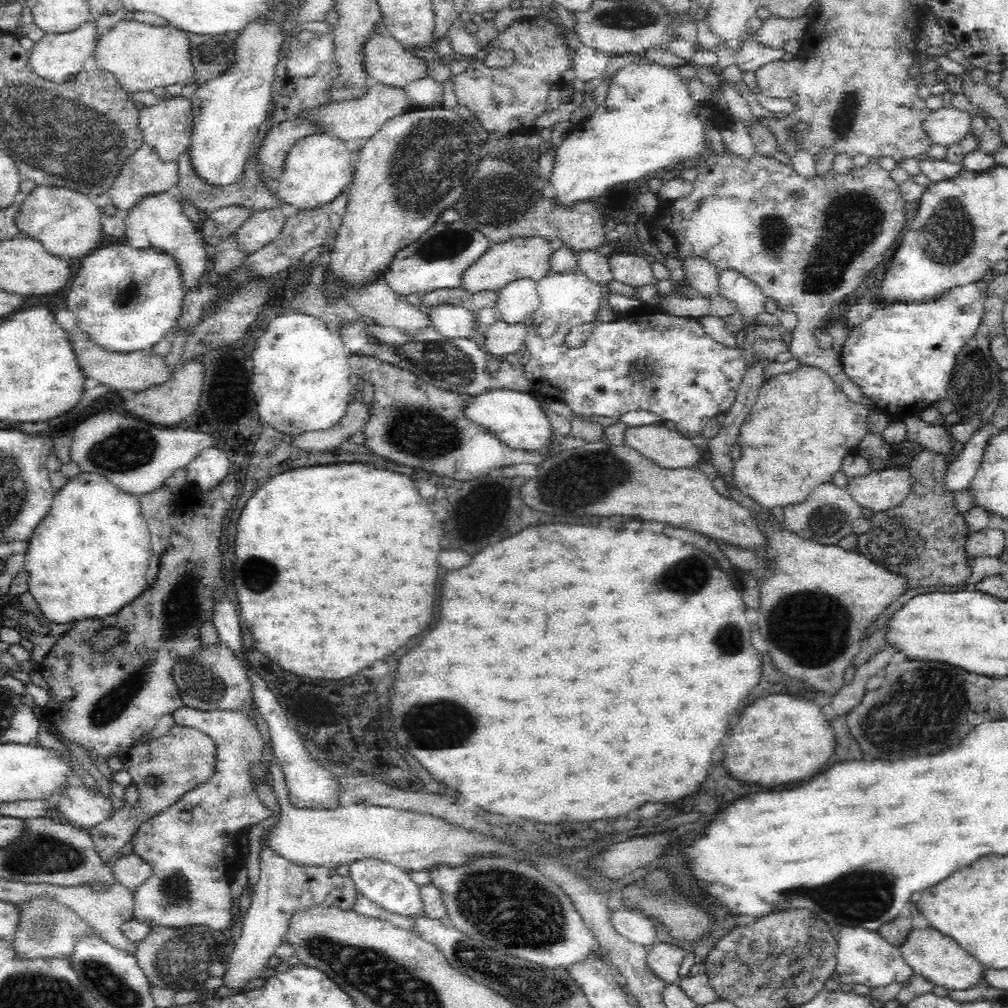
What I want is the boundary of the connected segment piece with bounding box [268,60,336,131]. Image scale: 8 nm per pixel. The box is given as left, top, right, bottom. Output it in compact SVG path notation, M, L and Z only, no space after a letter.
M322 63L314 76L274 76L271 86L272 112L268 131L281 122L295 119L309 109L319 108L326 102L326 88L336 76L336 63Z

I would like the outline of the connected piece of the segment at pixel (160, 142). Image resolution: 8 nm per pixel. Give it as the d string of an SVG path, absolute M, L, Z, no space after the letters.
M166 95L160 98L156 104L142 106L139 110L139 123L144 140L151 144L162 160L177 160L180 154L186 152L192 132L192 107L191 99Z

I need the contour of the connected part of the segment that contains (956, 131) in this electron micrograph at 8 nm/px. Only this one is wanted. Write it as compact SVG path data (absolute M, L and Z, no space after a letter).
M948 106L931 111L923 122L926 134L934 144L950 146L972 130L973 117L964 109Z

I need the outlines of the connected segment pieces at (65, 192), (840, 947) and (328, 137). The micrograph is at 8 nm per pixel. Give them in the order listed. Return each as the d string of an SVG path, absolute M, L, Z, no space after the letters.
M37 186L28 196L22 198L22 212L17 216L17 225L22 236L38 240L48 253L79 259L100 248L101 238L104 236L101 225L103 213L92 197L66 187Z
M832 924L832 934L836 937L836 966L832 970L832 978L838 983L865 984L869 987L881 987L892 984L893 981L907 982L912 974L912 968L902 956L901 949L891 945L878 932L872 932L864 927L842 924Z
M332 134L307 136L295 142L287 152L275 195L280 202L294 206L298 213L325 207L346 192L353 178L354 162L338 137Z

